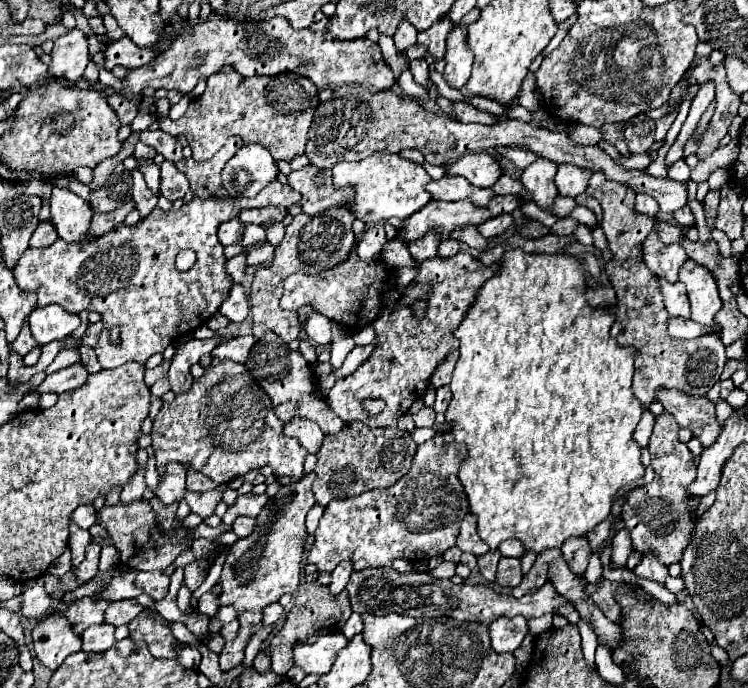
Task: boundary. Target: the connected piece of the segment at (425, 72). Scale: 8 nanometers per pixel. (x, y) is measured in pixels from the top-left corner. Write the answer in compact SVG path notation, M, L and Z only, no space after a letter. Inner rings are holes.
M412 60L412 62L410 62L410 72L412 72L416 84L420 84L422 88L428 86L428 82L430 82L428 62L424 62L424 60Z

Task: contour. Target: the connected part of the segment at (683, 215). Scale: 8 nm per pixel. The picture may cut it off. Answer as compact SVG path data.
M684 206L684 208L678 208L676 212L674 212L674 220L682 226L694 226L694 216L692 216L692 212L690 212L690 208L688 206Z

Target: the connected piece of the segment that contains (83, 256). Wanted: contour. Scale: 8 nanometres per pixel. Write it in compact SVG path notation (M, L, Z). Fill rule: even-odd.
M278 180L270 182L256 198L246 198L246 200L192 198L192 202L184 204L180 210L162 212L160 208L154 208L150 216L140 220L136 226L130 228L126 224L120 224L118 228L114 228L114 232L108 232L100 238L90 238L82 244L66 244L64 240L58 240L48 248L28 248L12 272L20 290L38 294L38 308L48 304L58 304L68 312L96 310L102 314L104 330L98 344L94 347L102 368L116 368L130 360L146 362L152 354L164 352L164 348L172 344L176 338L194 332L210 316L214 316L218 310L218 304L222 304L222 296L226 296L226 288L234 284L232 278L224 272L226 256L224 256L224 246L218 242L218 236L216 236L218 224L236 218L242 208L268 208L268 206L290 208L294 204L300 204L300 200L302 196L298 196L296 190L292 190L288 184L280 184ZM182 248L192 248L196 250L196 256L198 256L196 264L188 272L178 272L174 266L174 258ZM114 326L120 328L120 342L116 346L108 340L110 330Z

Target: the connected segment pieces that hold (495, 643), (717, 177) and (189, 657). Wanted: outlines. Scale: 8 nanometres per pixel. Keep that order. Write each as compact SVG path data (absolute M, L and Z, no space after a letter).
M516 616L516 618L498 618L490 624L490 638L492 638L492 648L496 652L514 652L524 636L528 634L526 618Z
M720 168L715 170L708 178L707 182L710 190L721 190L722 186L729 180L729 170Z
M178 644L174 650L176 650L174 658L180 664L184 664L186 668L198 668L198 664L200 664L200 652L198 650L194 650L190 646L184 646L184 644Z

